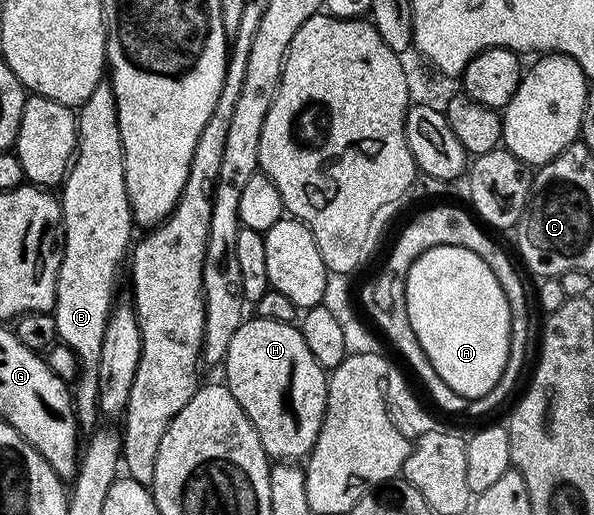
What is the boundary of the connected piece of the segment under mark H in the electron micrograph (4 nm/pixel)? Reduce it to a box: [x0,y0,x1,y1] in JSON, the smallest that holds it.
[221,318,328,462]

